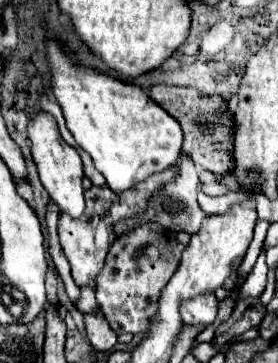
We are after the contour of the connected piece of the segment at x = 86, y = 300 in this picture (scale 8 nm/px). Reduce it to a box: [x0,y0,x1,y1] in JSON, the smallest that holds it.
[74,288,98,312]

